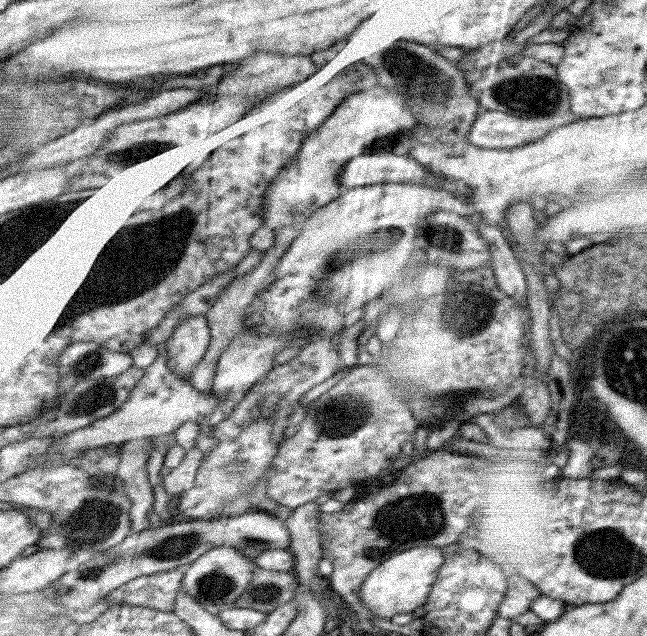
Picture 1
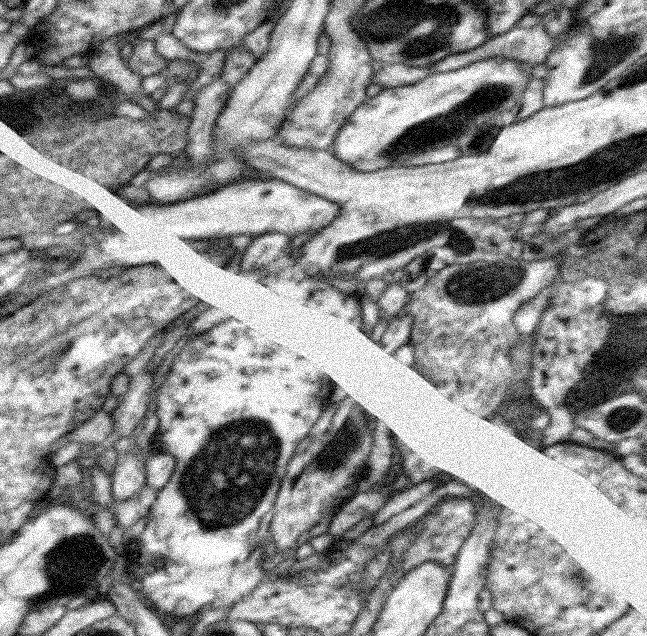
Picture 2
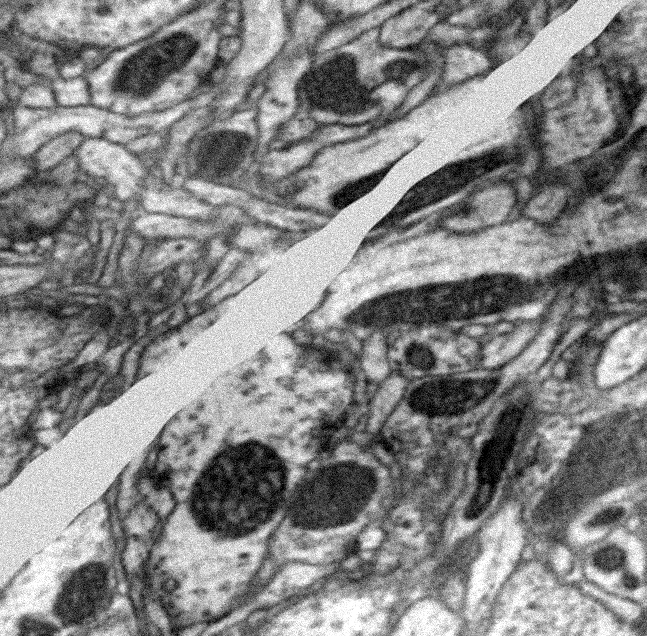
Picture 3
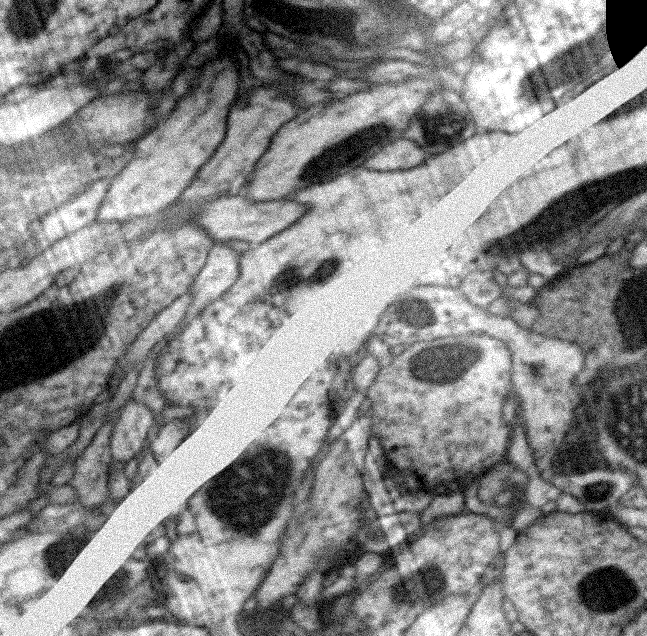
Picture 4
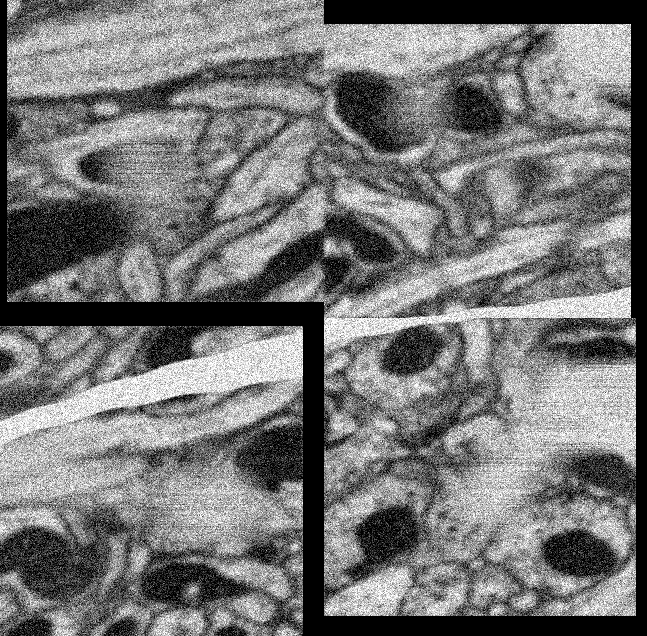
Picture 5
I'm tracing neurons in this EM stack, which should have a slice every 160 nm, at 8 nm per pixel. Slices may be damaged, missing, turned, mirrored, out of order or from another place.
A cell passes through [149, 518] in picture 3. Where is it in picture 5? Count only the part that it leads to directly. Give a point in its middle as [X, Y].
[142, 279]

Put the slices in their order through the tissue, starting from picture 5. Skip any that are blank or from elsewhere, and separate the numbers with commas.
5, 1, 4, 2, 3

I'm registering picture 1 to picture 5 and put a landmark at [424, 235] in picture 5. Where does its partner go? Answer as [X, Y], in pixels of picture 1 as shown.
[477, 208]

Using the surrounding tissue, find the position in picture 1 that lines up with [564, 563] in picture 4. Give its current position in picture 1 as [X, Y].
[573, 520]

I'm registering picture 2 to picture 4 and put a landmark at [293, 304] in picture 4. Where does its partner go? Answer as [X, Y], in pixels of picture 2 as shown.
[341, 293]

